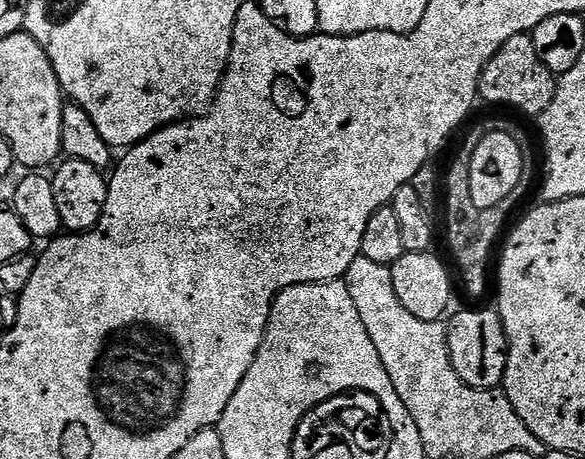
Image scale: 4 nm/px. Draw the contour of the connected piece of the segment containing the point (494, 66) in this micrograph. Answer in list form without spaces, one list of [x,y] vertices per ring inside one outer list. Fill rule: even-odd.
[[[530,35],[514,36],[497,50],[497,54],[488,60],[483,68],[483,76],[479,79],[479,96],[491,104],[504,104],[507,108],[516,108],[527,116],[542,117],[543,111],[553,102],[556,73],[550,72],[541,62],[537,54],[537,46],[533,46]]]

